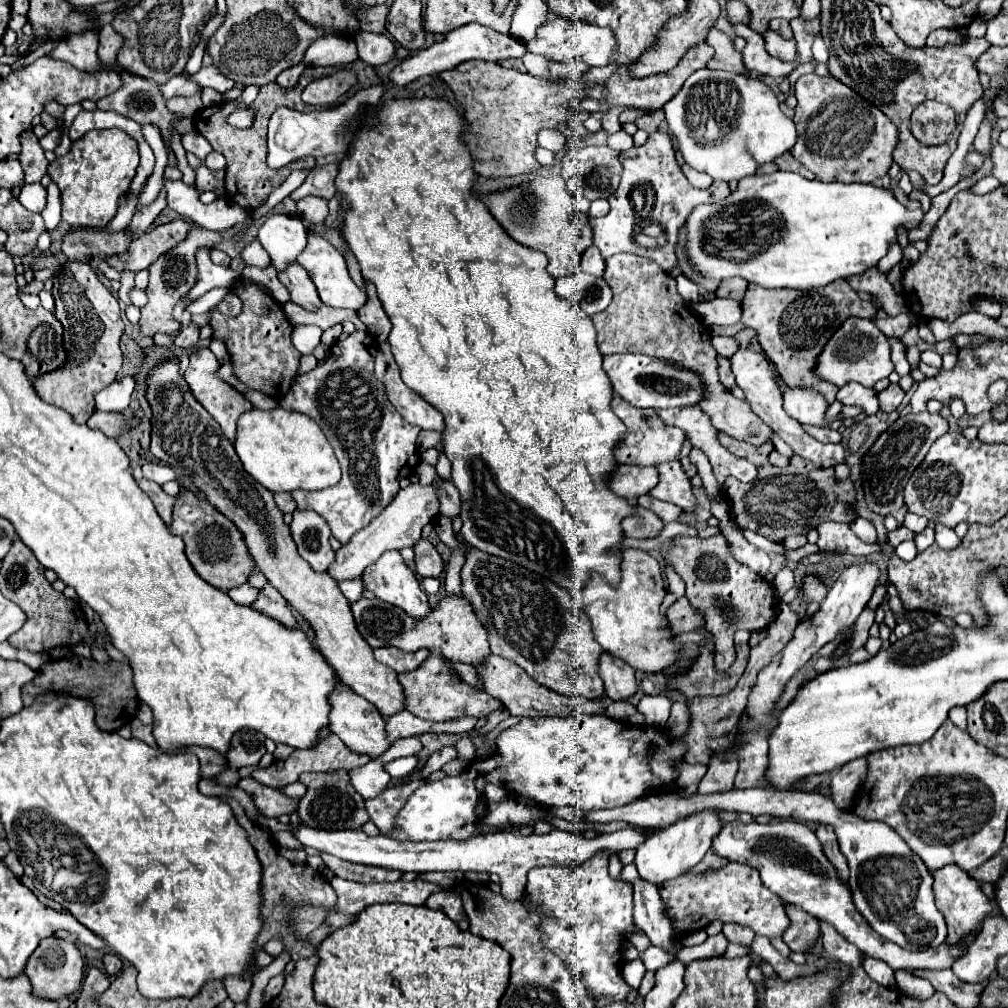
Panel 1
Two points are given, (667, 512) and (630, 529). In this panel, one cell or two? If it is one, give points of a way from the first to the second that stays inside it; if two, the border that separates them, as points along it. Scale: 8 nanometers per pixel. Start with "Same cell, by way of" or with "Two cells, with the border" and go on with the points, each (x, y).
Two cells, with the border (636, 503), (640, 504), (642, 507), (645, 507), (646, 509), (649, 509), (650, 511), (652, 511), (652, 513), (655, 513), (665, 524)

